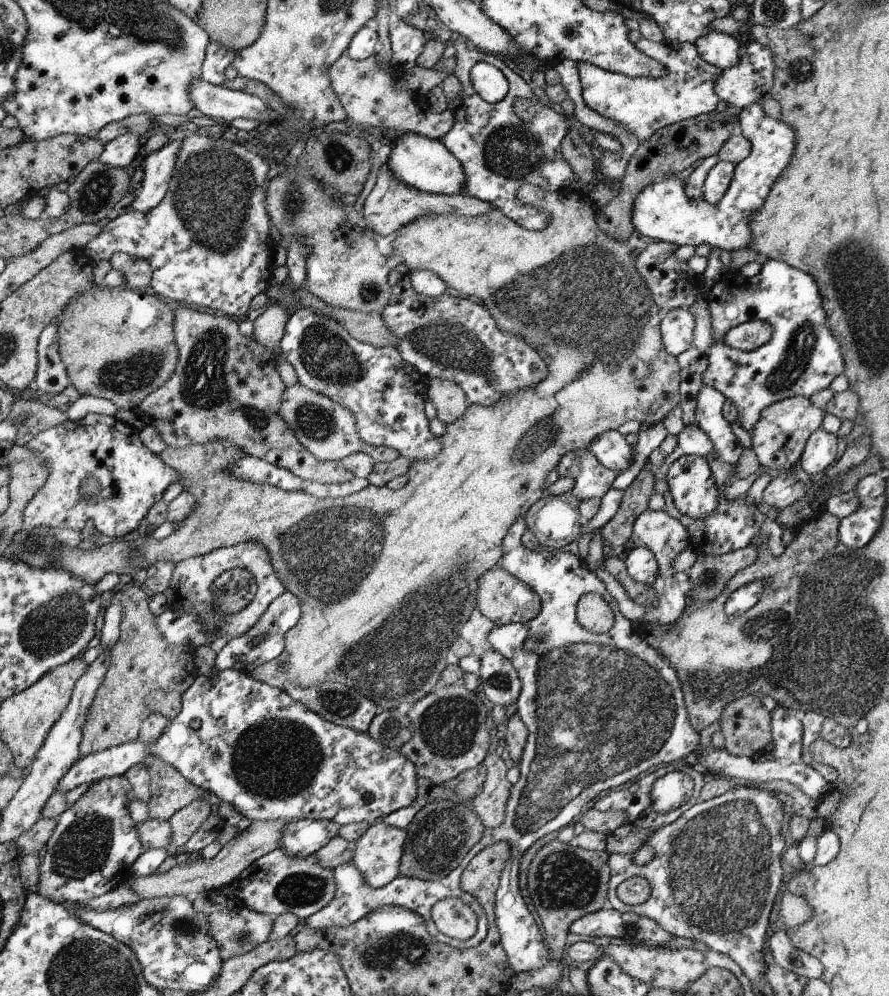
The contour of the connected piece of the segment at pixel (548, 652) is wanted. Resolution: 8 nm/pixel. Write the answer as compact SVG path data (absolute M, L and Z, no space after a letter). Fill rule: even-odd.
M525 516L519 517L503 539L503 556L498 566L509 574L524 580L541 601L538 616L528 623L509 623L496 626L486 638L490 650L497 651L506 658L517 671L521 694L516 700L517 714L528 730L528 739L522 759L520 760L520 779L511 786L511 792L505 805L503 822L496 827L486 827L482 839L466 854L465 860L443 880L431 882L413 877L399 875L387 886L374 889L367 886L358 870L351 864L338 866L333 870L335 881L335 896L333 900L319 912L306 918L307 926L315 930L330 927L346 927L361 920L374 910L384 906L398 906L417 913L425 923L427 932L437 941L448 944L452 948L475 948L488 933L487 916L476 896L469 896L461 888L461 877L466 866L474 855L493 843L505 841L511 847L511 858L507 861L505 872L496 898L496 922L502 947L506 952L509 964L514 973L532 971L544 967L550 962L552 955L542 938L542 932L536 924L530 910L520 894L519 876L520 859L525 852L540 838L552 834L562 827L572 824L576 816L580 816L582 808L594 800L600 792L626 784L638 778L642 772L652 770L652 767L673 764L674 762L689 762L694 757L694 751L701 745L701 736L693 730L683 698L683 691L670 662L642 640L632 628L632 624L619 612L617 602L608 592L604 582L592 573L578 556L570 552L535 552L524 547L522 535L527 529ZM585 593L599 593L615 612L614 634L595 634L585 630L577 620L577 605ZM537 637L539 645L534 649L526 649L526 640ZM447 897L460 898L477 913L479 922L475 936L469 940L450 938L436 929L431 920L430 910L436 902Z

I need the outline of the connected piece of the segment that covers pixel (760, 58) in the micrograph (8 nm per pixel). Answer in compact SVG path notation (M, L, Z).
M756 40L743 49L739 63L730 69L724 69L715 83L715 92L719 101L724 101L730 111L739 111L755 103L762 102L767 96L775 78L775 61L772 50L762 46Z

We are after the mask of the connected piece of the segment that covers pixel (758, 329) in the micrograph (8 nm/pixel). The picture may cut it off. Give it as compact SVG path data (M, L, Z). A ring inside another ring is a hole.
M749 321L727 330L721 342L729 348L752 351L768 343L771 327L766 322Z

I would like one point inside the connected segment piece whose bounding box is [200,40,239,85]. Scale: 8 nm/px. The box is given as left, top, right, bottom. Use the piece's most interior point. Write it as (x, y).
(217, 59)

